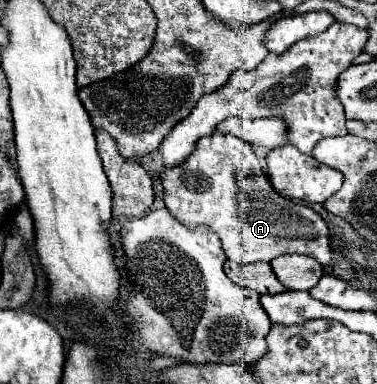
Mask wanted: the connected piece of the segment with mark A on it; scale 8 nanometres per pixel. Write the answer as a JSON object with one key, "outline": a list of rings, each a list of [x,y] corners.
{"outline":[[[212,132],[196,146],[194,158],[162,174],[168,212],[186,228],[210,228],[218,234],[228,260],[236,264],[272,262],[282,254],[306,254],[322,266],[330,262],[328,226],[312,208],[276,194],[262,174],[250,144],[228,132]]]}

